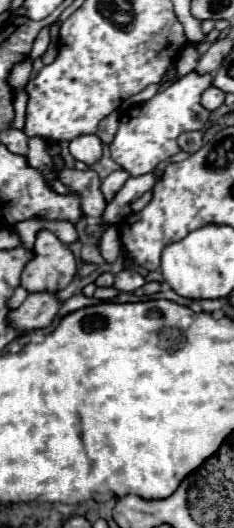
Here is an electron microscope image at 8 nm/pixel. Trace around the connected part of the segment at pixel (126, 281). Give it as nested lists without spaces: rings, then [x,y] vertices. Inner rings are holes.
[[[121,270],[115,276],[115,288],[119,292],[133,292],[145,284],[145,278],[137,274],[137,270]]]

